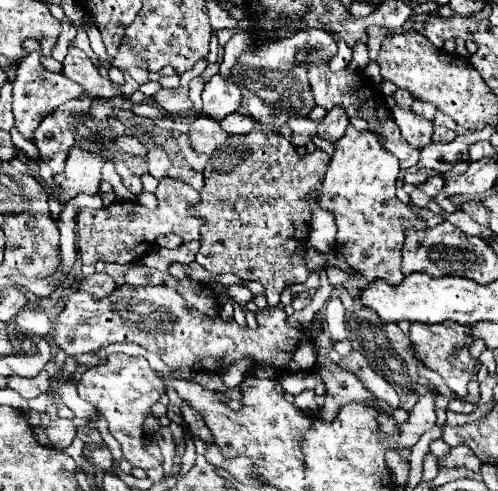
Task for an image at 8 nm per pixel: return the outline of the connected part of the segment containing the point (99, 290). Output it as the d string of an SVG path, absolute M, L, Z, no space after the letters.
M102 271L102 273L94 273L94 275L86 277L78 285L78 289L88 291L88 293L92 293L96 297L106 297L106 295L110 295L116 289L116 281L106 271Z

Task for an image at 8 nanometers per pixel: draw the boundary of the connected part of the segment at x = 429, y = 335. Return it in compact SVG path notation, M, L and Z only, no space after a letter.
M412 323L410 325L410 341L416 357L422 361L426 369L438 371L446 385L450 387L452 393L458 397L468 395L468 383L472 377L476 377L480 369L480 361L474 359L468 351L470 347L470 337L468 337L470 327L460 325L460 323L438 323L438 325L422 325L422 323Z

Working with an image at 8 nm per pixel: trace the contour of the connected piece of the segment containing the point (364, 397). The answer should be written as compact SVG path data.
M324 361L318 373L324 377L326 391L328 391L328 401L320 409L320 419L334 419L334 415L338 413L338 407L350 401L360 401L370 405L372 393L364 389L362 381L354 373L344 371L338 363Z

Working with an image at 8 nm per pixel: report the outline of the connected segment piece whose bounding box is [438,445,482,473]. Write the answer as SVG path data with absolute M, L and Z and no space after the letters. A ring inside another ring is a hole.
M466 445L452 447L448 457L446 459L438 459L438 463L444 465L444 467L466 467L466 469L470 469L474 473L480 473L480 467L482 467L482 461Z

